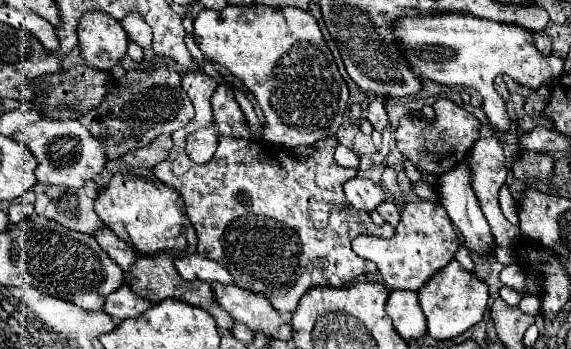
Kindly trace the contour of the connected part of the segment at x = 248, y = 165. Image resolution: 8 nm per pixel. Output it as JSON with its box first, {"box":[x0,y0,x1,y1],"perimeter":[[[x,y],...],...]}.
{"box":[153,72,377,312],"perimeter":[[[187,72],[183,76],[183,90],[189,94],[195,106],[195,118],[171,136],[173,148],[169,152],[169,158],[153,168],[157,180],[173,186],[183,196],[187,216],[197,230],[199,254],[223,264],[235,278],[235,284],[239,288],[265,296],[279,312],[295,312],[301,296],[315,286],[335,288],[355,280],[361,274],[377,272],[377,266],[373,262],[359,258],[351,250],[351,240],[355,236],[373,234],[365,232],[365,228],[377,226],[373,224],[369,212],[353,208],[351,214],[351,206],[347,204],[341,186],[345,180],[357,176],[357,168],[341,168],[335,164],[333,154],[339,144],[335,136],[329,136],[329,140],[321,140],[313,148],[311,156],[297,156],[287,148],[277,148],[265,142],[221,136],[219,146],[209,162],[195,164],[193,160],[189,160],[185,152],[185,140],[197,128],[207,128],[209,124],[213,124],[211,96],[215,88],[217,84],[205,72]]]}

